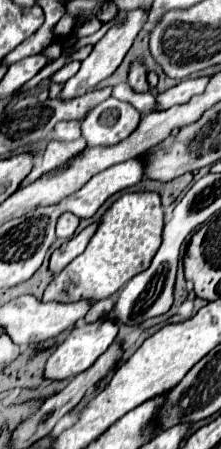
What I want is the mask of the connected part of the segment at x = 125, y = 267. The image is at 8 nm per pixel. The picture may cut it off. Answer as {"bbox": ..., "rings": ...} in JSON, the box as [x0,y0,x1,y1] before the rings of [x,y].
{"bbox":[42,192,164,302],"rings":[[[136,192],[120,196],[112,208],[102,216],[102,222],[90,240],[88,248],[76,256],[60,274],[44,290],[42,302],[98,302],[102,298],[112,296],[118,292],[128,280],[136,274],[144,272],[156,250],[162,242],[162,228],[164,228],[164,210],[160,204],[158,194],[154,192]]]}

